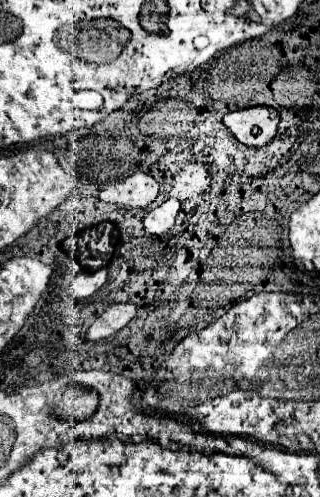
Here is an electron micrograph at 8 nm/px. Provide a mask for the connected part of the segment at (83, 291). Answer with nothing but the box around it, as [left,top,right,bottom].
[70,268,108,300]

